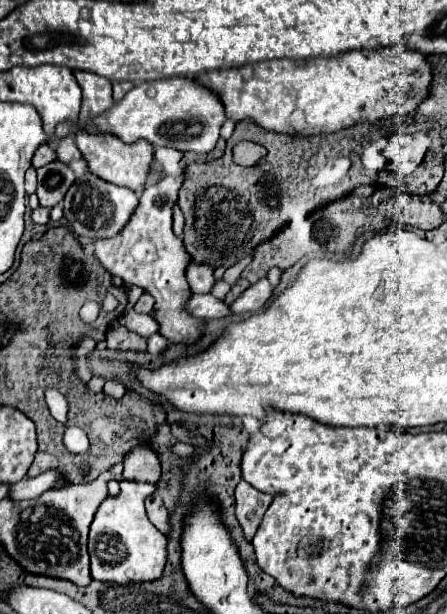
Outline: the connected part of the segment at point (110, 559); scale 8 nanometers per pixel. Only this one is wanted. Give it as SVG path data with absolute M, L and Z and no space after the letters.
M123 480L121 492L101 502L89 528L89 556L91 576L95 580L111 580L119 584L143 582L161 578L167 562L167 538L149 522L145 512L145 498L155 492L153 484L139 484Z

